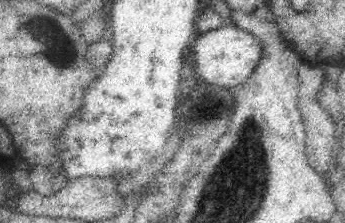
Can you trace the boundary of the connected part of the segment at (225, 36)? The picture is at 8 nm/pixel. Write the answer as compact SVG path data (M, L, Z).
M221 27L205 34L198 34L193 41L193 61L199 81L225 89L237 89L248 81L260 58L259 40L235 27Z

